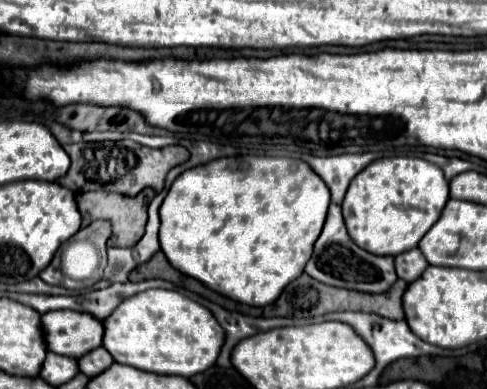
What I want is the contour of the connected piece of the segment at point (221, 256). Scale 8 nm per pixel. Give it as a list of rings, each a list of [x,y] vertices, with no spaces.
[[[235,156],[235,158],[217,158],[211,160],[207,164],[195,166],[185,170],[183,174],[177,176],[177,180],[171,184],[171,190],[167,192],[161,208],[159,208],[159,216],[161,216],[161,228],[159,228],[159,242],[161,242],[161,250],[167,256],[169,264],[179,270],[185,276],[191,276],[199,282],[203,282],[207,288],[235,300],[241,304],[249,304],[249,306],[267,306],[273,304],[279,298],[279,292],[283,292],[283,288],[295,280],[299,274],[303,274],[305,264],[311,258],[313,252],[313,244],[321,234],[325,216],[327,216],[327,208],[329,208],[329,188],[325,186],[325,182],[303,162],[303,160],[295,160],[295,158],[269,158],[269,156]]]

